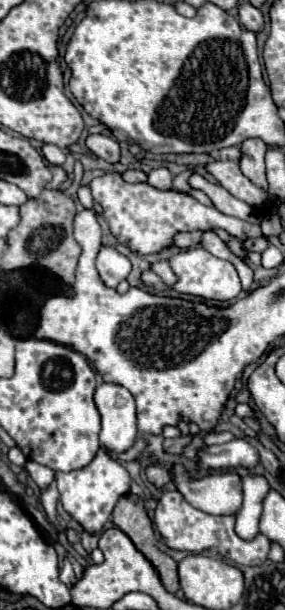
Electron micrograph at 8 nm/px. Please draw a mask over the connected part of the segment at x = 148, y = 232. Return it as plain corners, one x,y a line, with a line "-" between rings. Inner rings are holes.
110,171
102,177
92,179
90,183
92,197
98,201
104,209
104,217
110,225
112,235
126,245
130,251
140,255
152,255
160,253
166,247
174,245
174,235
186,233
186,231
208,231
208,229
224,229
229,234
237,236
244,241
248,238
260,237
260,227
252,225
248,221
240,221
236,217
226,217
224,213
218,213
214,207
204,207
188,193
180,193
174,189
154,189
148,183
126,183
120,173

